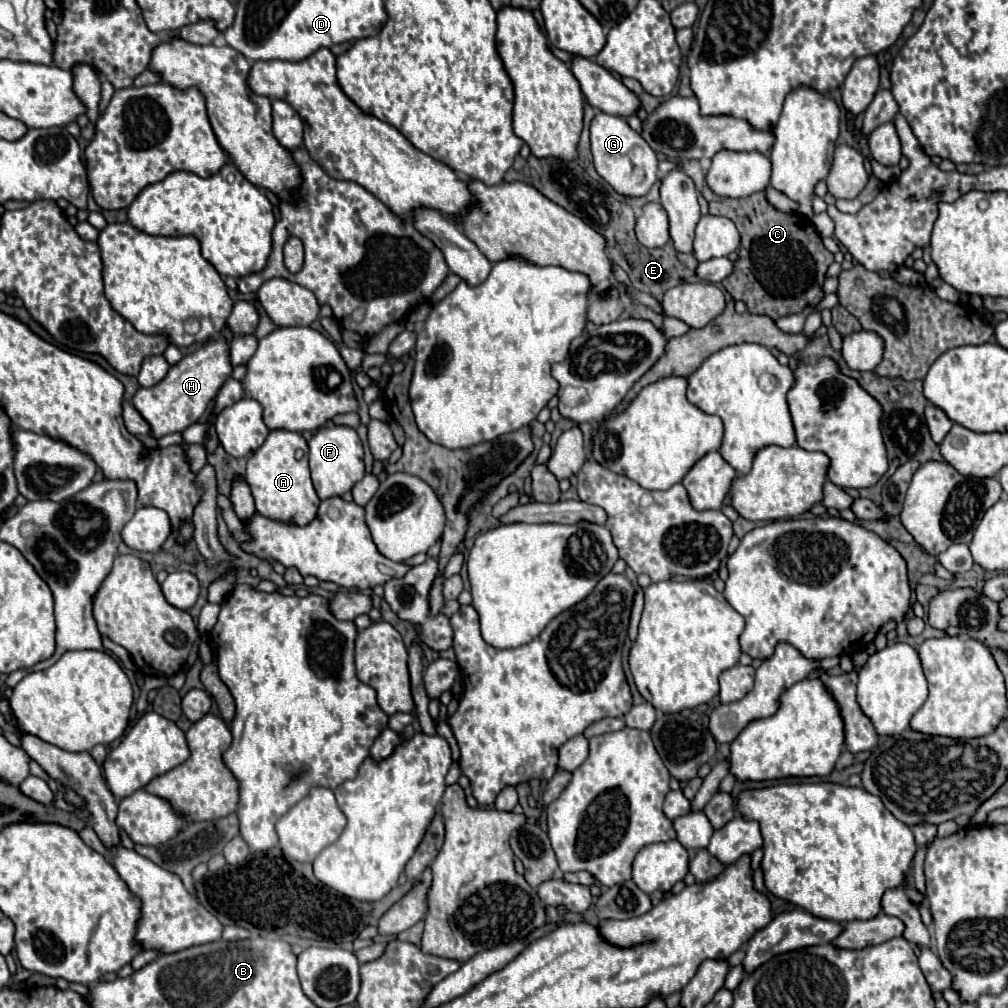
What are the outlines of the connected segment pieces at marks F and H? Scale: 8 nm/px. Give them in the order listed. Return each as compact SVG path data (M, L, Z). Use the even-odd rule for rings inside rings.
M335 424L319 428L313 434L313 438L309 440L309 454L307 456L309 456L311 480L313 480L315 492L321 500L349 492L365 476L363 444L361 444L355 428L335 426Z
M225 338L209 340L199 350L183 356L181 362L171 366L167 376L159 384L151 388L139 388L133 398L133 406L149 422L153 438L183 432L187 426L195 424L207 412L209 402L217 396L219 388L225 384L231 372L233 364L229 358L229 342Z

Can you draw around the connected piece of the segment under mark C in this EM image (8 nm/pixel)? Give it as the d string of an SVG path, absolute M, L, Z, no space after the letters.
M765 190L747 198L721 198L709 202L709 214L727 216L741 234L739 258L727 280L725 290L747 304L753 314L767 314L773 320L799 314L807 304L823 300L823 282L833 254L823 246L813 222L799 212L779 212L769 204Z

